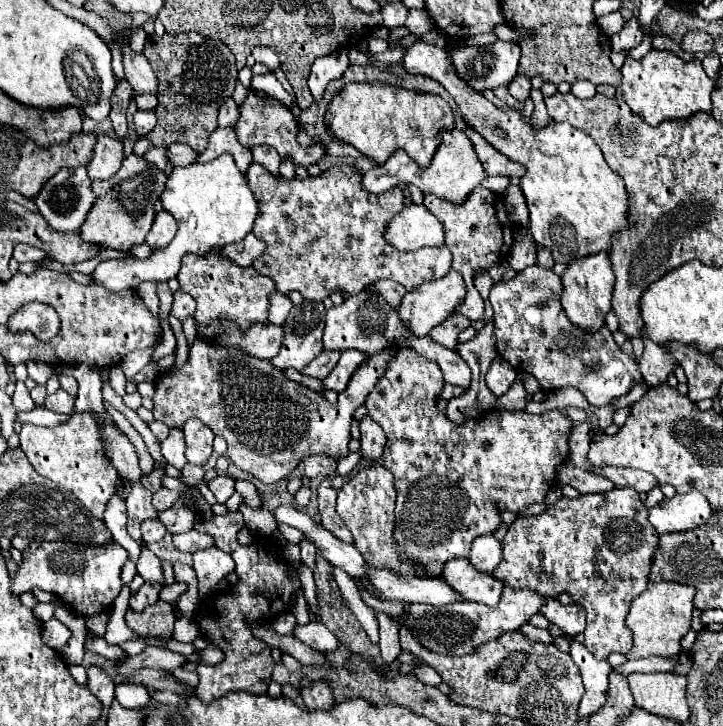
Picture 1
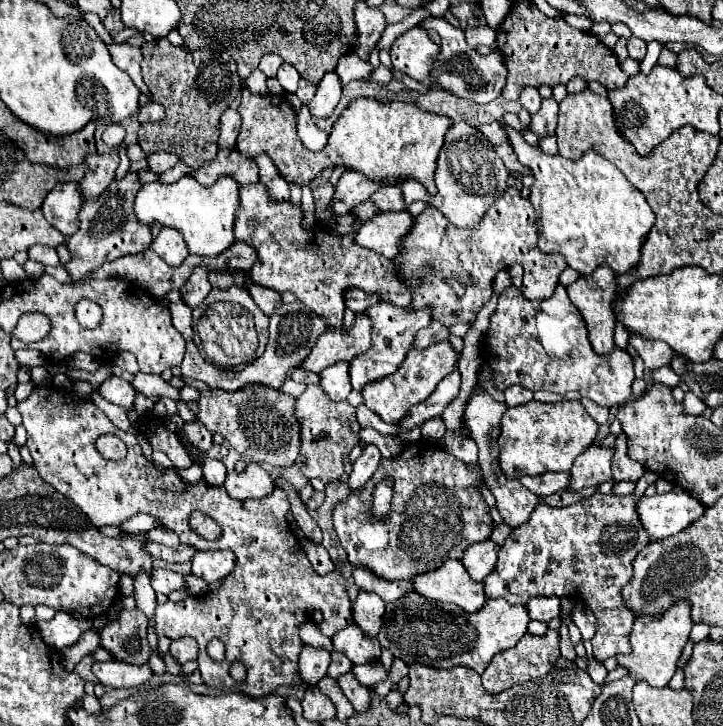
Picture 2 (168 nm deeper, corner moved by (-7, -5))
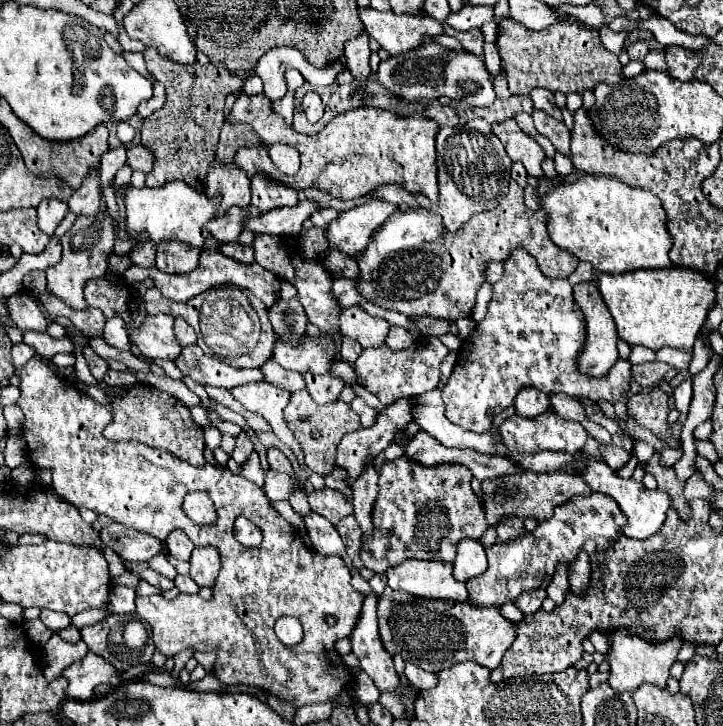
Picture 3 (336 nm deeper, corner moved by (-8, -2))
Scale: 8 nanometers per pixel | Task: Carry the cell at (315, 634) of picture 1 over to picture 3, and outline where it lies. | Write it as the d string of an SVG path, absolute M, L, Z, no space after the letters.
M368 595L364 599L360 619L356 627L352 629L350 645L352 653L358 657L362 671L374 679L374 683L380 687L380 691L398 691L400 697L404 695L404 689L400 687L398 675L394 671L392 655L384 649L380 635L378 635L378 621L376 621L376 595Z

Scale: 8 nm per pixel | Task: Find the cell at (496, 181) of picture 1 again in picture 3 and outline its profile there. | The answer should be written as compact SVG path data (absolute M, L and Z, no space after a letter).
M514 163L514 165L512 165L511 178L514 179L520 187L525 188L528 185L527 176L526 169L522 163Z

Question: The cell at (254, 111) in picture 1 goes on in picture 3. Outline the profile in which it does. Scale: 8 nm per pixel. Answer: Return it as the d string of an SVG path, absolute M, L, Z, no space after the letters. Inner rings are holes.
M240 93L228 119L232 123L248 123L256 131L262 143L240 147L234 155L234 163L242 167L250 177L256 171L264 171L274 181L282 181L292 189L320 187L334 197L354 199L362 197L368 191L376 189L382 183L398 183L410 193L424 193L430 201L438 201L438 181L436 181L436 149L434 141L440 131L438 123L420 113L412 115L396 115L394 111L374 109L374 107L356 107L352 111L344 111L328 123L320 135L308 137L296 133L292 125L284 121L272 109L272 101L260 95ZM272 143L286 143L298 149L302 167L296 175L284 175L276 169L268 155L268 147Z

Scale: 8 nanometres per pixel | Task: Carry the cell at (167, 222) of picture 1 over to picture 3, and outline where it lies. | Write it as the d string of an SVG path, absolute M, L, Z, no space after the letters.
M178 239L162 241L156 251L156 267L164 273L188 273L198 265L200 249L188 247Z

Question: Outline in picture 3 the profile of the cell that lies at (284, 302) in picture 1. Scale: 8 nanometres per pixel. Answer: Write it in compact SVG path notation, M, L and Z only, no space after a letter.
M202 249L200 253L200 261L198 267L192 273L184 273L184 275L168 275L168 273L160 273L156 267L140 267L140 265L132 265L126 273L124 279L128 285L134 283L142 283L144 279L152 277L154 285L162 291L162 295L166 295L172 301L188 301L200 293L204 293L210 287L222 285L222 283L230 283L230 285L238 285L242 289L248 289L250 293L254 293L266 307L272 307L278 299L280 299L280 279L276 279L276 275L272 275L270 271L266 271L264 267L260 267L258 263L238 263L222 253L216 253L216 249Z

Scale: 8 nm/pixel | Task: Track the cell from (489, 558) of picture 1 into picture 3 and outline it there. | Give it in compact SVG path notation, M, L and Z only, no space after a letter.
M462 539L458 543L458 555L456 555L456 561L454 561L456 579L468 581L472 577L478 577L484 571L486 571L484 545L480 541Z

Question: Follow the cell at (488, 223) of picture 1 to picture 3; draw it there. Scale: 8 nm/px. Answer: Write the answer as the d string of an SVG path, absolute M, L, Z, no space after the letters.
M510 181L510 191L502 205L488 213L474 215L474 219L464 223L456 233L446 231L440 215L432 209L396 209L362 253L364 259L358 263L362 273L358 291L368 301L406 317L426 313L456 321L472 315L476 293L486 281L484 273L488 263L506 261L516 249L530 253L546 277L568 277L578 267L576 255L556 247L548 239L544 231L544 211L528 209L522 197L520 185Z

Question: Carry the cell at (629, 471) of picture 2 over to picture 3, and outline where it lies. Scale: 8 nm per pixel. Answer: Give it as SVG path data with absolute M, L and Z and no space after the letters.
M610 445L610 447L600 447L600 451L602 451L602 457L604 457L606 465L614 471L622 469L630 461L630 453L626 449L618 449L618 447Z

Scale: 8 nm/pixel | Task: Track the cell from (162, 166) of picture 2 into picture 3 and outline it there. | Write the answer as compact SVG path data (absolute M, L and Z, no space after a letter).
M138 145L138 147L128 147L128 165L134 171L142 171L142 173L150 173L154 169L154 155L152 151L148 151L146 147Z

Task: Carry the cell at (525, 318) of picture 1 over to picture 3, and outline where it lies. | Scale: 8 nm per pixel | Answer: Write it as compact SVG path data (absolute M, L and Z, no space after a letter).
M514 251L512 259L504 263L504 275L494 285L492 301L488 303L486 317L476 325L474 333L462 341L462 349L458 353L456 367L442 391L442 399L446 405L446 417L474 433L490 431L492 417L512 405L512 397L516 397L518 389L536 387L544 393L566 393L572 397L588 397L592 401L606 399L610 403L618 401L630 389L630 369L632 363L628 359L618 359L614 367L604 377L588 377L578 369L578 355L584 345L584 317L578 311L572 285L568 279L546 279L538 269L536 259L526 255L526 251Z

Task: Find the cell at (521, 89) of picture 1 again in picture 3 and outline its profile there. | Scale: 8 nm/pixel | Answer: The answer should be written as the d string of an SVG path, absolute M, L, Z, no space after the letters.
M536 87L536 89L530 91L530 101L534 103L536 109L542 109L542 111L546 111L548 115L552 115L556 119L562 119L562 113L560 113L560 109L554 103L554 93L552 91Z

